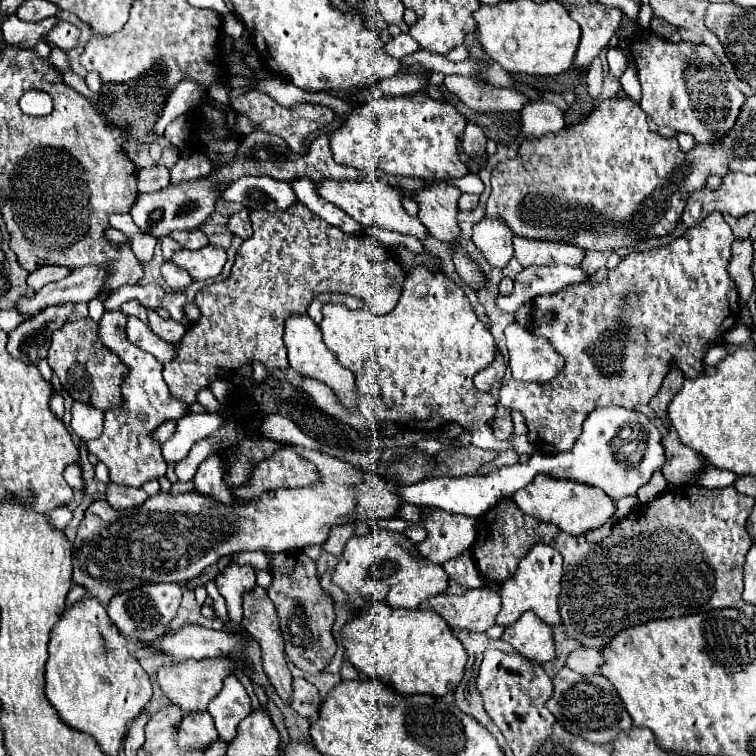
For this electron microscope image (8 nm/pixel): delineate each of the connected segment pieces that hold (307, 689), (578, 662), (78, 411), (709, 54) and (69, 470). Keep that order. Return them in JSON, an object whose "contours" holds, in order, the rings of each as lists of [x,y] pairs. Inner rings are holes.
{"contours":[[[[294,678],[292,680],[292,694],[290,694],[292,706],[298,714],[306,716],[306,718],[314,718],[320,710],[320,698],[318,698],[318,690],[314,684],[310,684],[304,678]]],[[[580,648],[570,654],[566,664],[568,664],[568,668],[572,668],[578,674],[592,674],[592,672],[598,672],[598,668],[604,664],[604,658],[602,658],[600,650]]],[[[72,402],[72,430],[84,440],[94,440],[102,434],[102,422],[104,422],[104,414],[100,410],[96,410],[94,406],[88,406],[84,402]]],[[[646,32],[632,44],[632,54],[642,84],[640,106],[658,126],[688,132],[696,144],[722,140],[734,128],[746,96],[728,80],[712,48],[692,42],[672,44],[654,32]]],[[[70,464],[64,468],[64,476],[68,476],[68,484],[72,488],[78,488],[78,490],[84,490],[84,482],[82,482],[82,470],[78,464]]]]}

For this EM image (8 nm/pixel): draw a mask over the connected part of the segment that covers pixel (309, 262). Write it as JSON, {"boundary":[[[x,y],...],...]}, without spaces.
{"boundary":[[[294,204],[286,212],[264,212],[264,210],[250,210],[250,220],[254,234],[242,242],[236,252],[236,260],[232,272],[226,280],[218,284],[204,286],[196,296],[194,304],[200,310],[200,320],[186,328],[182,340],[176,344],[176,356],[172,362],[164,364],[164,380],[170,388],[170,394],[186,404],[194,404],[196,394],[202,388],[208,388],[210,382],[220,378],[222,372],[236,372],[244,364],[262,362],[270,372],[286,370],[286,346],[282,340],[284,322],[290,316],[306,314],[308,304],[320,292],[340,292],[362,298],[366,302],[366,310],[372,314],[388,314],[394,310],[402,286],[406,280],[406,272],[386,256],[382,242],[372,236],[360,234],[342,234],[336,226],[324,222],[316,214],[312,214],[304,204]]]}

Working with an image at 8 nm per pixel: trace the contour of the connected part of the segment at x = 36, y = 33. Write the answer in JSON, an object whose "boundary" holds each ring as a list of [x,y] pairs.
{"boundary":[[[10,16],[2,24],[2,42],[7,47],[34,48],[36,42],[42,40],[42,34],[54,28],[56,24],[58,24],[58,18],[55,16],[43,20],[41,24],[26,24],[26,22],[20,22],[16,16]]]}

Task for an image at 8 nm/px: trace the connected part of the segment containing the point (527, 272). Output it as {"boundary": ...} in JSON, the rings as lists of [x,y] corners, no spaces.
{"boundary":[[[564,264],[558,266],[530,266],[524,268],[518,278],[514,280],[514,292],[510,296],[498,296],[496,304],[504,312],[516,312],[522,302],[536,298],[540,294],[552,294],[556,290],[562,290],[564,286],[586,282],[590,274],[582,268],[570,268]]]}

